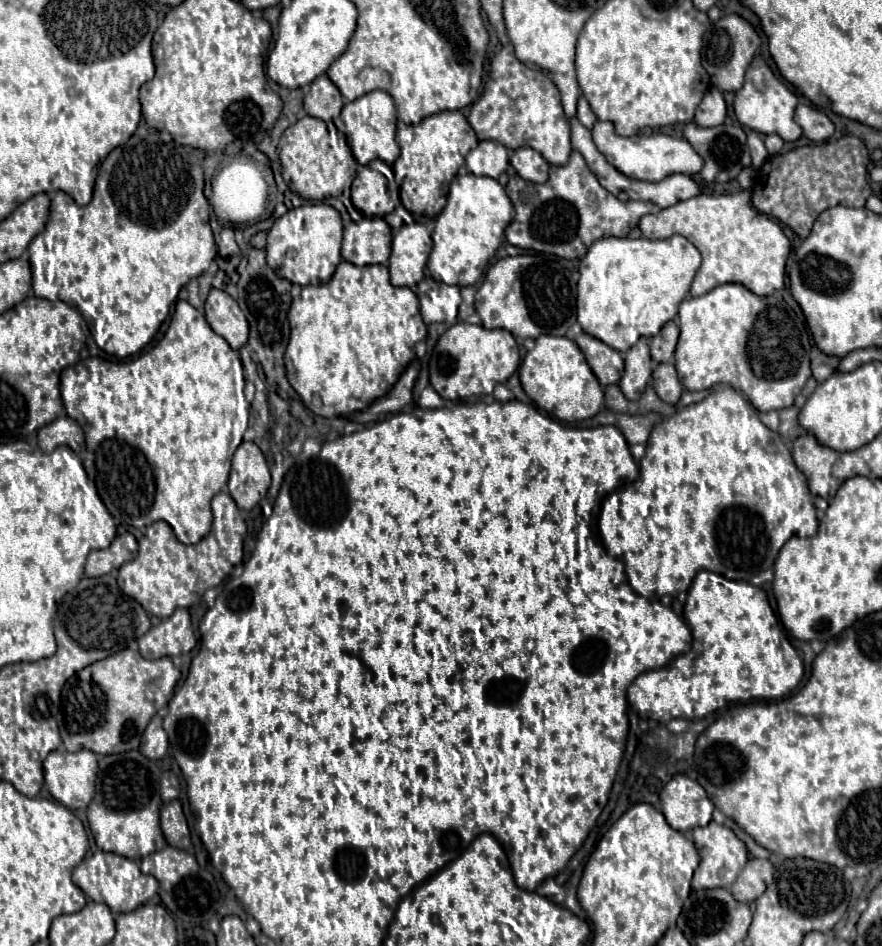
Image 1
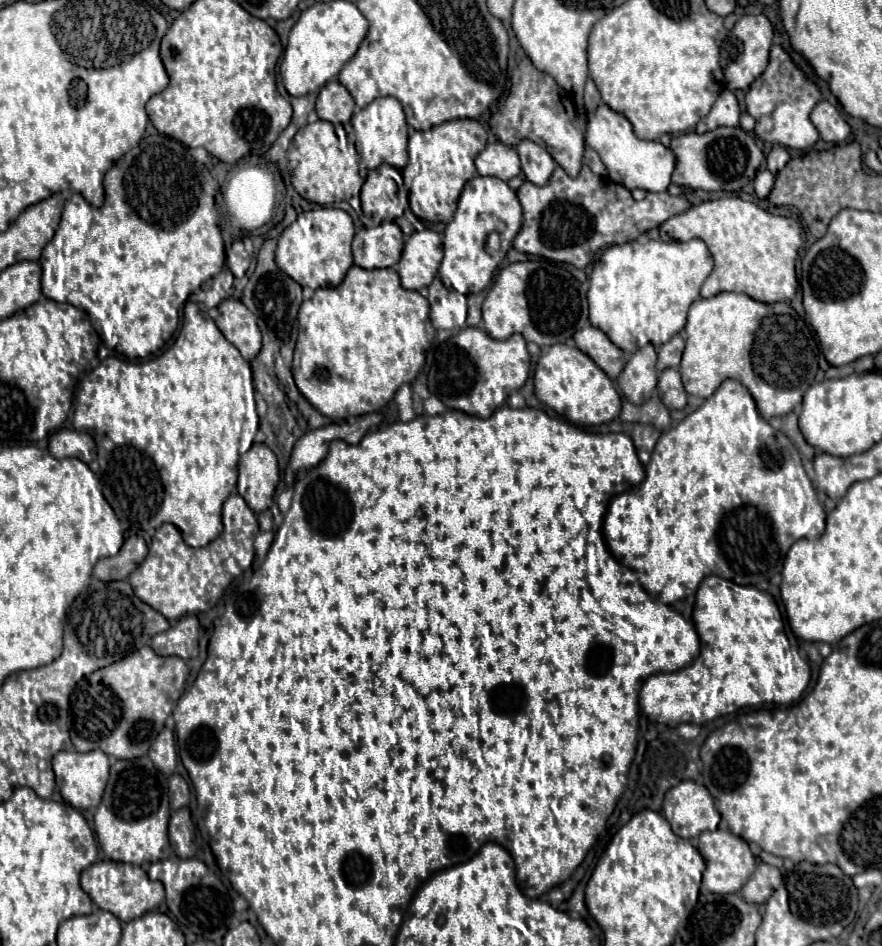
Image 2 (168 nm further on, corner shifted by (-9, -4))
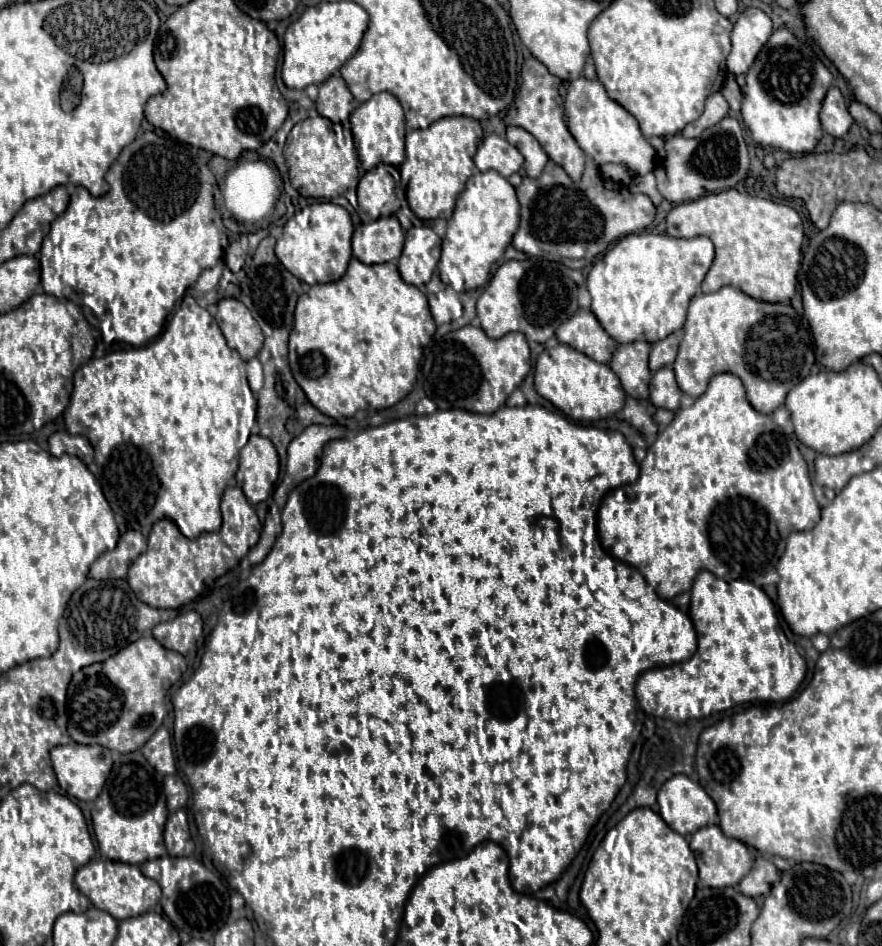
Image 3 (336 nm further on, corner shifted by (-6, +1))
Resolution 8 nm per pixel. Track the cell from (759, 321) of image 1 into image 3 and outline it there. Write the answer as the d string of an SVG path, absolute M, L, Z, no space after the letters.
M723 286L717 292L691 298L687 322L683 326L683 340L675 360L675 376L683 392L699 398L707 390L713 374L731 372L741 378L749 404L761 414L771 414L785 402L785 394L789 394L801 378L809 376L813 362L815 356L809 324L793 310L793 306L761 302L733 286Z

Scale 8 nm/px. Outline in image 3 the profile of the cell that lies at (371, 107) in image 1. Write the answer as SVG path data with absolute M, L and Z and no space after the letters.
M389 92L373 94L367 102L359 104L351 114L351 132L353 142L361 160L363 170L371 170L377 164L401 166L405 160L405 116L397 98Z

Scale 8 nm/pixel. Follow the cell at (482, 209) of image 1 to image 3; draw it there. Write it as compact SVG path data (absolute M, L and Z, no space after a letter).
M495 170L475 172L461 196L453 216L447 222L447 234L443 238L443 256L437 265L440 279L455 288L457 292L481 288L491 274L491 266L503 256L505 248L511 244L513 234L519 226L519 202L515 188L497 174Z

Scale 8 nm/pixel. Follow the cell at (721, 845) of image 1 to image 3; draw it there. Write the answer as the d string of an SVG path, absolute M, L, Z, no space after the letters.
M705 826L705 828L697 830L693 834L689 846L697 856L699 886L700 884L709 888L735 886L751 870L753 858L747 850L747 846L735 838L727 838L719 826Z

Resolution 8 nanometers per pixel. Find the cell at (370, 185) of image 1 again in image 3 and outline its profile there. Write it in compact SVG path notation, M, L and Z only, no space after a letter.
M379 164L373 170L365 172L357 186L358 215L361 222L369 223L395 214L403 203L398 193L395 193L400 181L398 168Z

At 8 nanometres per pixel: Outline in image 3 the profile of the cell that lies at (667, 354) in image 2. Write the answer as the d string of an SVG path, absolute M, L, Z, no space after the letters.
M669 334L667 338L655 342L649 354L649 368L655 372L661 366L671 366L675 362L677 348L679 348L679 340L675 334Z

